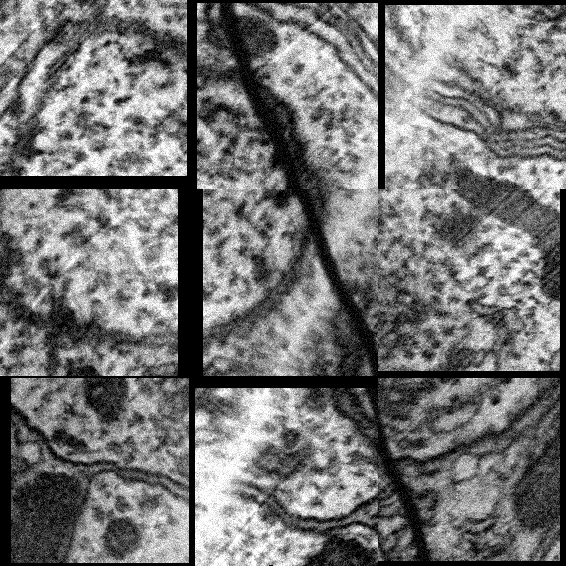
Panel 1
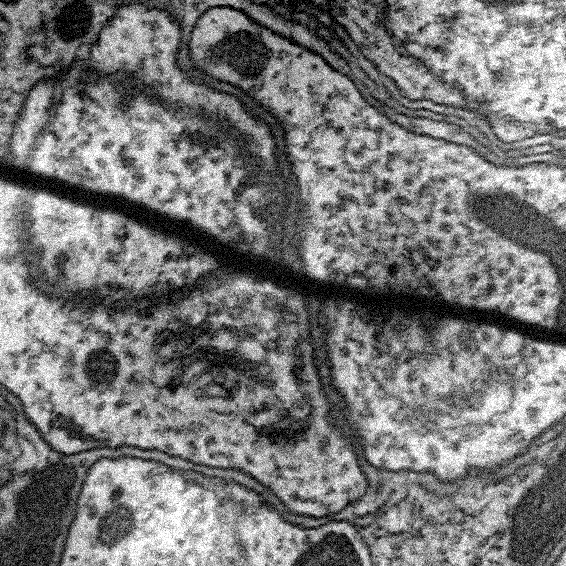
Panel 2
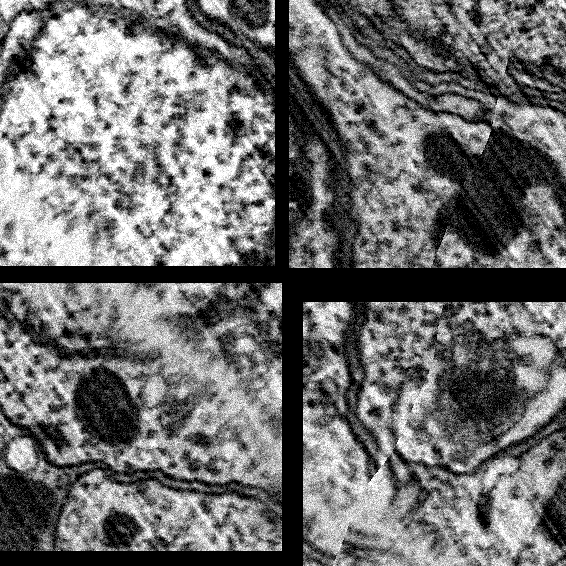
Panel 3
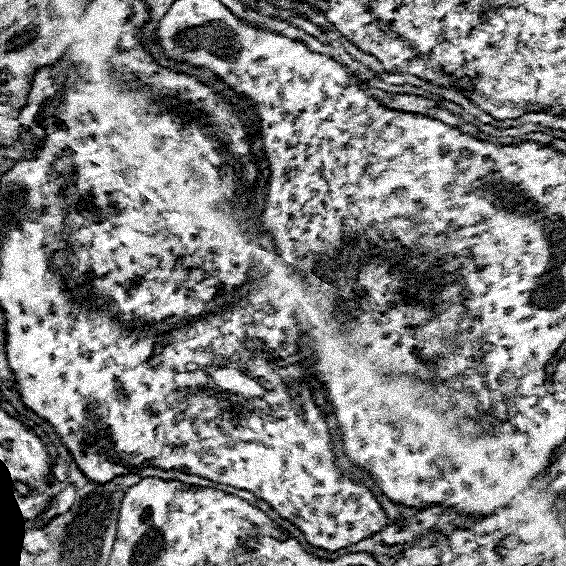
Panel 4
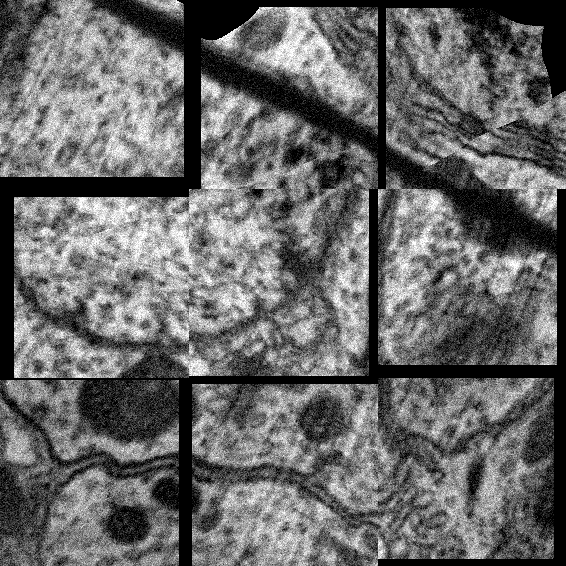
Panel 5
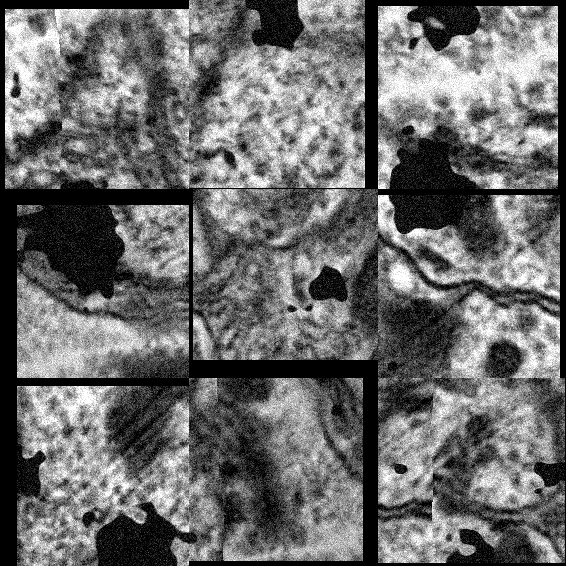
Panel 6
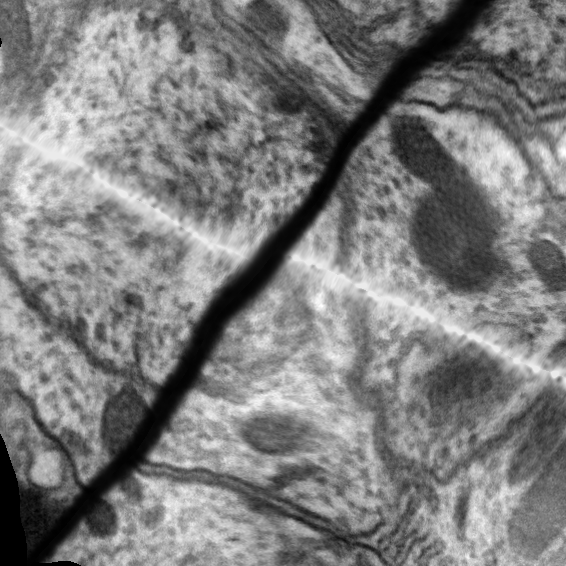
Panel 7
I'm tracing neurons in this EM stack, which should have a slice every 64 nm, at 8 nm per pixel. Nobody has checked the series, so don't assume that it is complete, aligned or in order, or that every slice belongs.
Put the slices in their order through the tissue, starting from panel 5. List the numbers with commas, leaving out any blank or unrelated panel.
5, 7, 3, 6, 1, 2, 4

